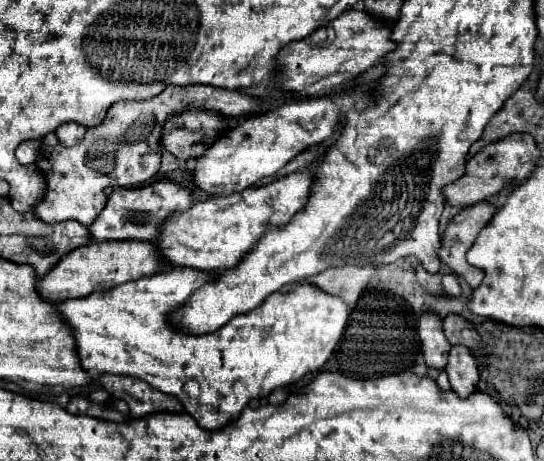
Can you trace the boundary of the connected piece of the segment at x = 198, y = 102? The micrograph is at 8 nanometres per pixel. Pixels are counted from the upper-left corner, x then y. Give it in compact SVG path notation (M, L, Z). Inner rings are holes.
M192 85L192 87L166 87L152 99L144 101L118 101L110 107L106 119L86 131L82 143L74 147L44 145L38 153L36 165L46 177L48 191L42 203L32 211L38 219L46 223L58 223L76 219L84 225L94 223L106 205L106 189L144 185L156 177L160 169L160 143L158 135L168 117L176 111L194 105L198 109L212 109L226 117L250 117L264 101L242 91L222 91L218 87Z

